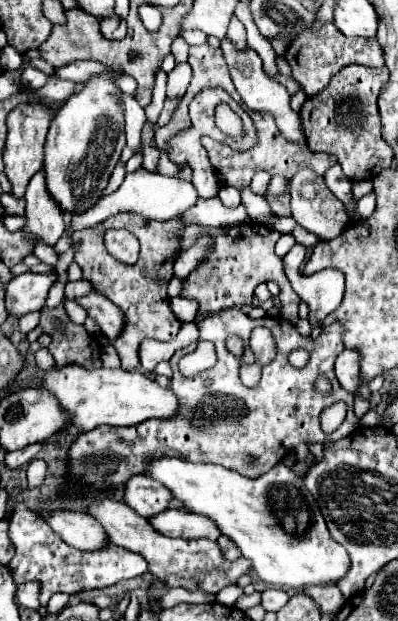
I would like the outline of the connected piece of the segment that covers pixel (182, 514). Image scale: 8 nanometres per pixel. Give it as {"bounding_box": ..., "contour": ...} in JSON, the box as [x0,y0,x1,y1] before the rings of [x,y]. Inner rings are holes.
{"bounding_box":[149,510,219,540],"contour":[[[163,510],[161,514],[155,514],[149,518],[151,526],[165,536],[171,538],[209,538],[209,540],[217,540],[219,538],[219,530],[215,528],[215,524],[201,516],[201,514],[193,514],[189,510]]]}

